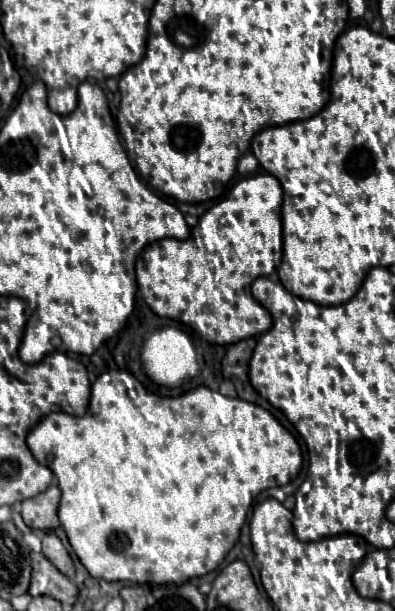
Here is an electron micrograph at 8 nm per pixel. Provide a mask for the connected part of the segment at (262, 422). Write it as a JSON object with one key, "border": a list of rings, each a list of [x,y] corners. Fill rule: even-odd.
{"border":[[[108,369],[98,375],[84,417],[48,413],[30,429],[26,443],[36,461],[46,465],[58,480],[60,524],[88,573],[108,582],[151,586],[180,585],[217,569],[238,541],[254,498],[264,489],[286,485],[302,466],[296,439],[260,405],[238,397],[228,399],[208,387],[178,397],[161,397],[149,392],[127,369]],[[222,413],[228,413],[228,419],[214,423],[212,419],[218,421]],[[115,533],[124,534],[122,545],[112,541]]]}

